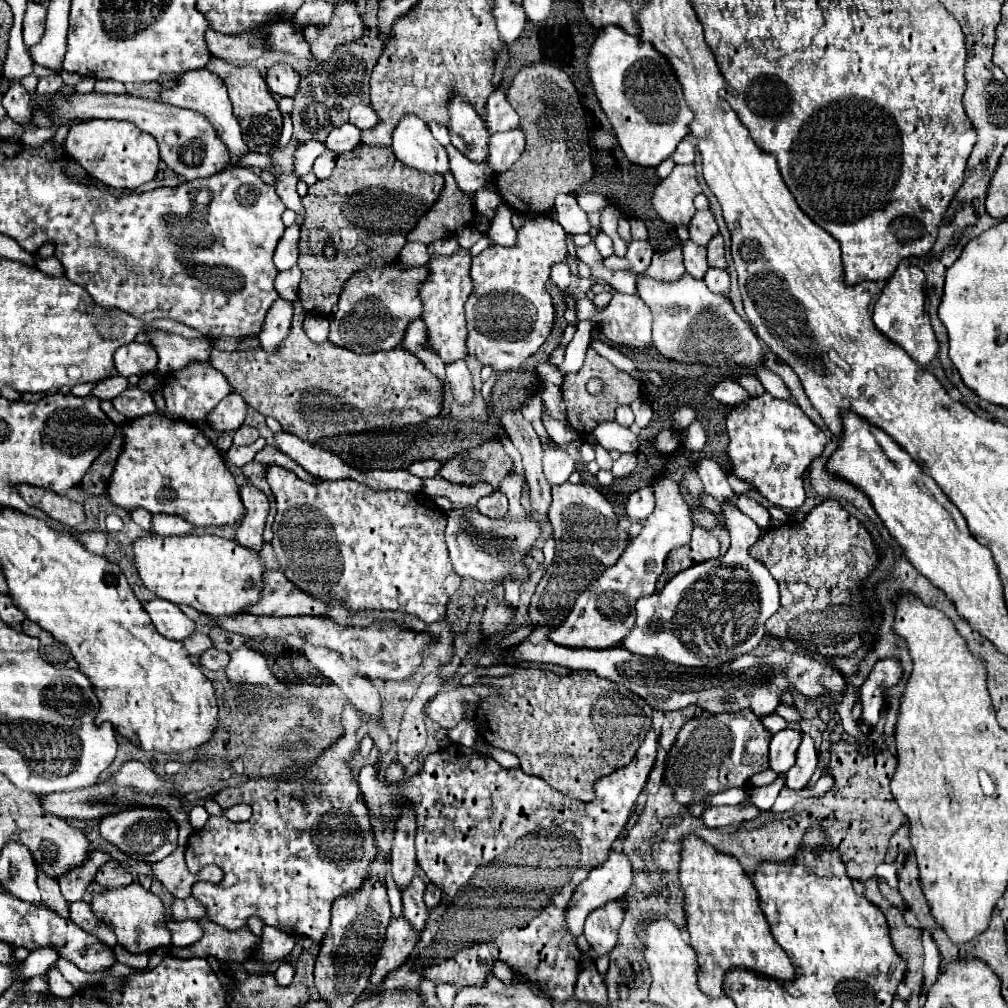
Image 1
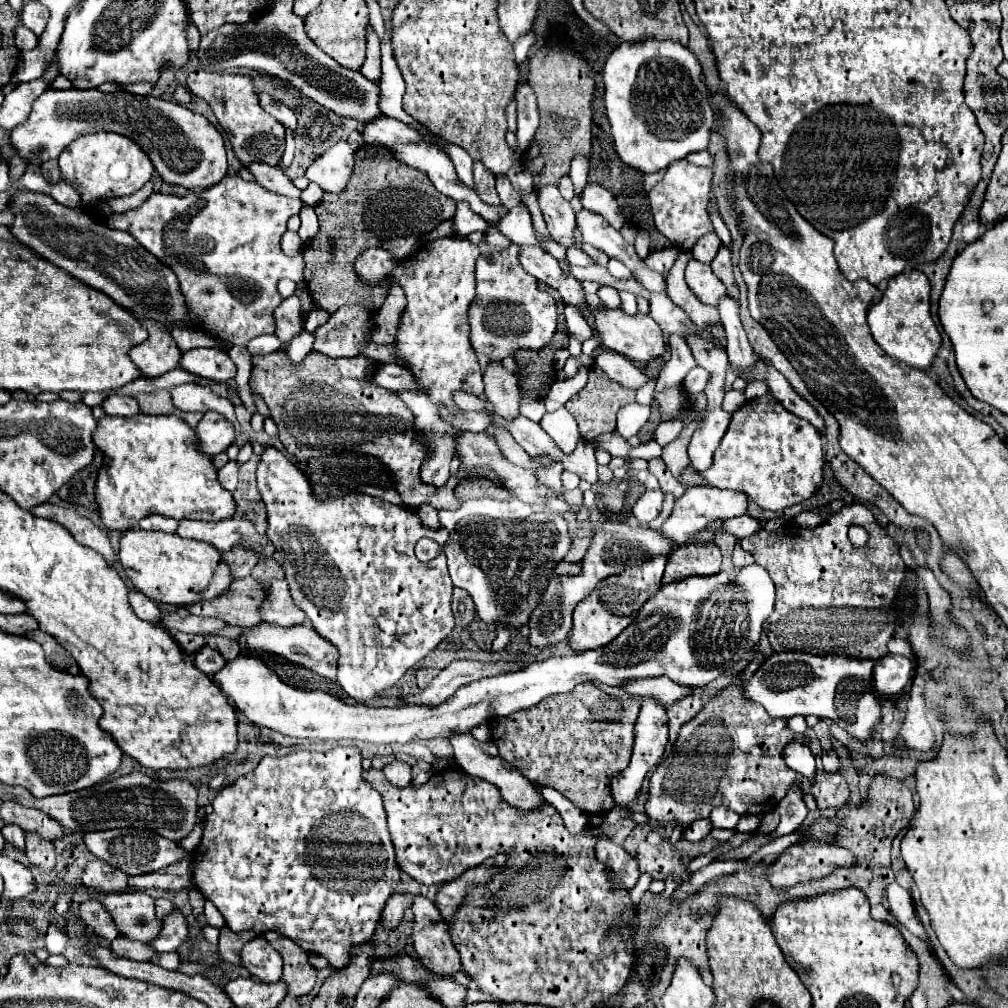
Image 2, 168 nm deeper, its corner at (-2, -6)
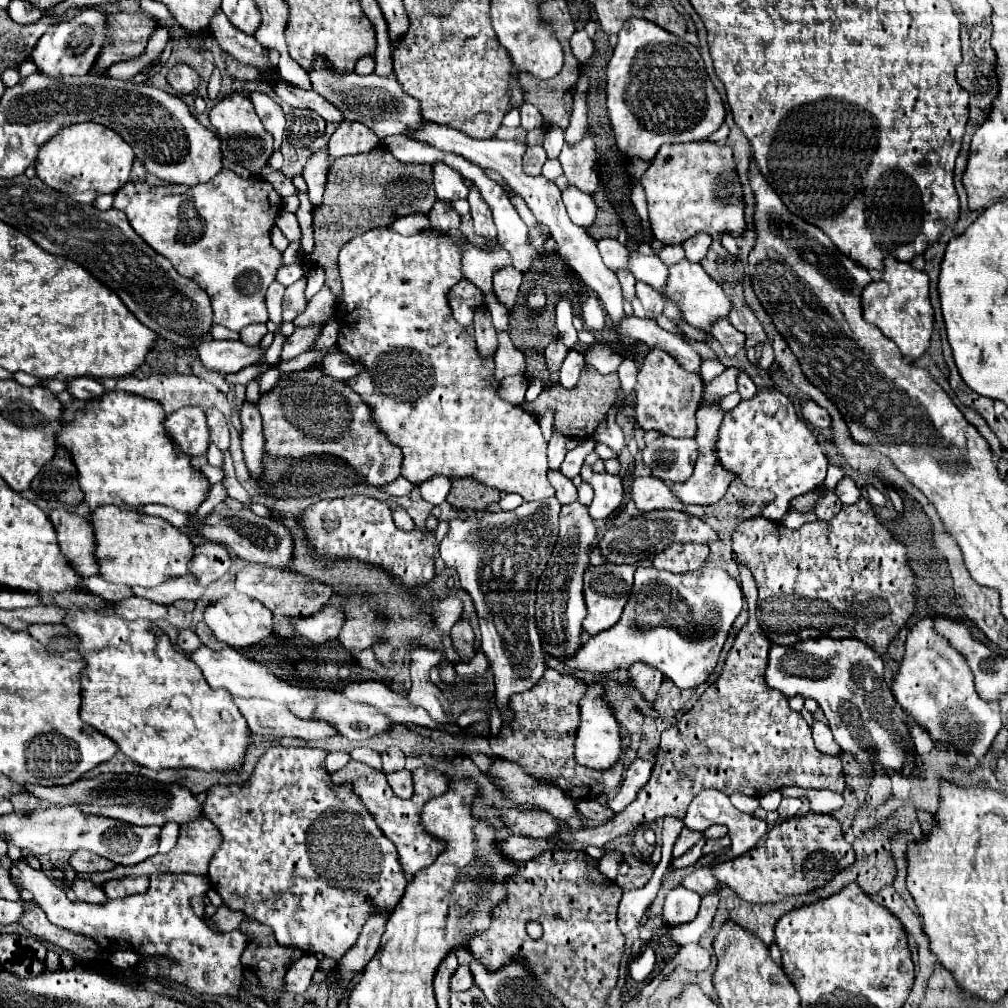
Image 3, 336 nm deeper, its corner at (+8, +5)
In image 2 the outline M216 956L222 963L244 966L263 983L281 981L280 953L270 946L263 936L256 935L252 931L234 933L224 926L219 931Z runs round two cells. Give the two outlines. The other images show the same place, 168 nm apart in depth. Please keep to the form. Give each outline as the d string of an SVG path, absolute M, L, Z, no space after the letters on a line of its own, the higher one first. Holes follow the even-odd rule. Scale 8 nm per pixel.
M224 926L219 931L219 945L216 950L216 956L222 960L222 963L232 966L241 965L241 950L250 940L257 938L256 933L252 931L234 933L228 927Z
M257 935L257 938L244 945L241 950L241 965L263 983L281 981L282 961L280 953L273 946L270 946L261 935Z

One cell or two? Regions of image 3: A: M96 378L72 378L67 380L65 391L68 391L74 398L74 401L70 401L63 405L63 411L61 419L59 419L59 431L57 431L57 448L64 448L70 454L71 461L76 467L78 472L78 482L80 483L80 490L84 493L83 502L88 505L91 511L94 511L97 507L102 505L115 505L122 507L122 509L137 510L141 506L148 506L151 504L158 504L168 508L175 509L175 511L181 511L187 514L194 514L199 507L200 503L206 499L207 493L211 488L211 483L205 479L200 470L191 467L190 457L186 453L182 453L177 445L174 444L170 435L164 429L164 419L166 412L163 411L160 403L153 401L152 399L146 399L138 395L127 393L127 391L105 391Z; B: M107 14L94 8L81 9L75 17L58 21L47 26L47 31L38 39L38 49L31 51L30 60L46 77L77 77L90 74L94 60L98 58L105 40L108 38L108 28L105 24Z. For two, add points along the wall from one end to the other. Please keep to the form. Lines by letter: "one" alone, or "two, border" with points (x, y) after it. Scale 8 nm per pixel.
A: two, border (104, 390), (95, 398), (74, 400)
B: one

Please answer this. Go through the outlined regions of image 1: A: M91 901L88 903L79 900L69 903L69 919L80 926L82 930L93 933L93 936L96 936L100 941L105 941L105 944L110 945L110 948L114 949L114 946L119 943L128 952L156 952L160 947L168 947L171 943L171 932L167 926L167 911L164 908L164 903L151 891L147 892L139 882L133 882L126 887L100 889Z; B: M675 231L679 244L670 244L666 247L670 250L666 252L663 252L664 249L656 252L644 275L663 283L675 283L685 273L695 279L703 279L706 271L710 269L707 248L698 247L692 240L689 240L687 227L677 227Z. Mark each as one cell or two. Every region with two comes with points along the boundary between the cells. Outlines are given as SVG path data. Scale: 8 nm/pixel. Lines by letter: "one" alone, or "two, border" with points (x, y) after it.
A: two, border (90, 903), (95, 915), (113, 931), (117, 942)
B: two, border (688, 238), (682, 245), (682, 262), (685, 272)

